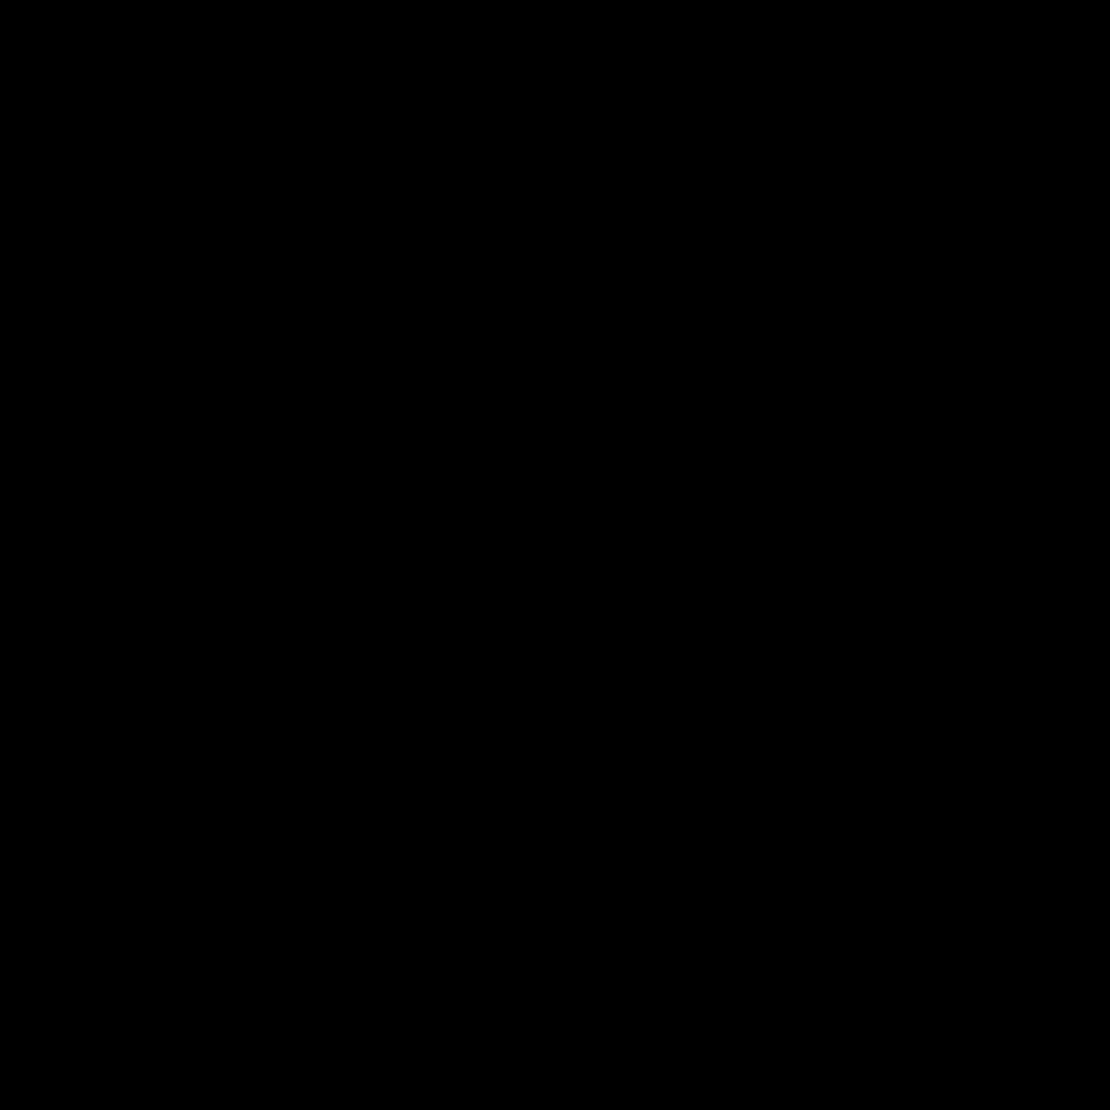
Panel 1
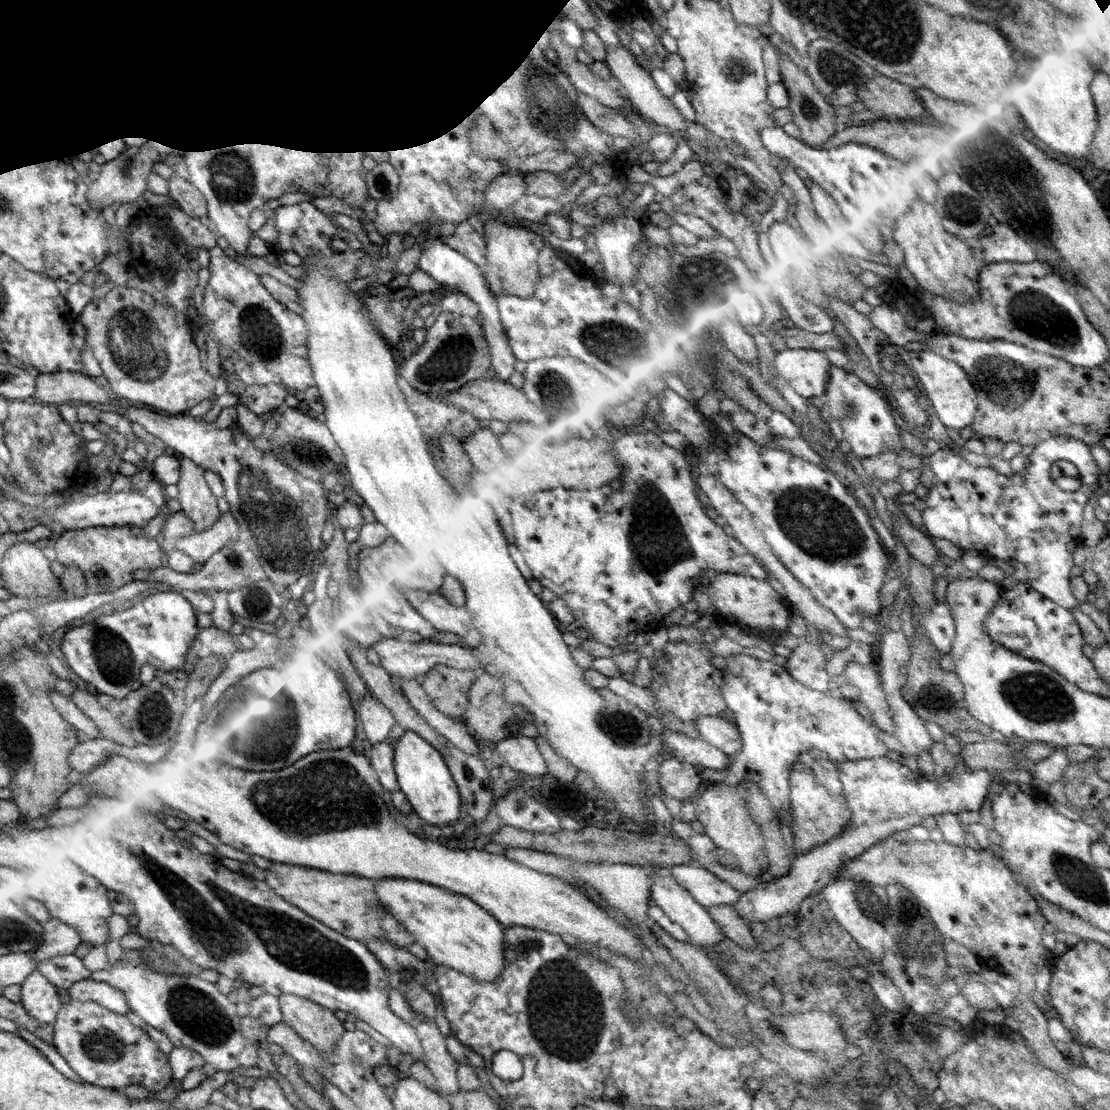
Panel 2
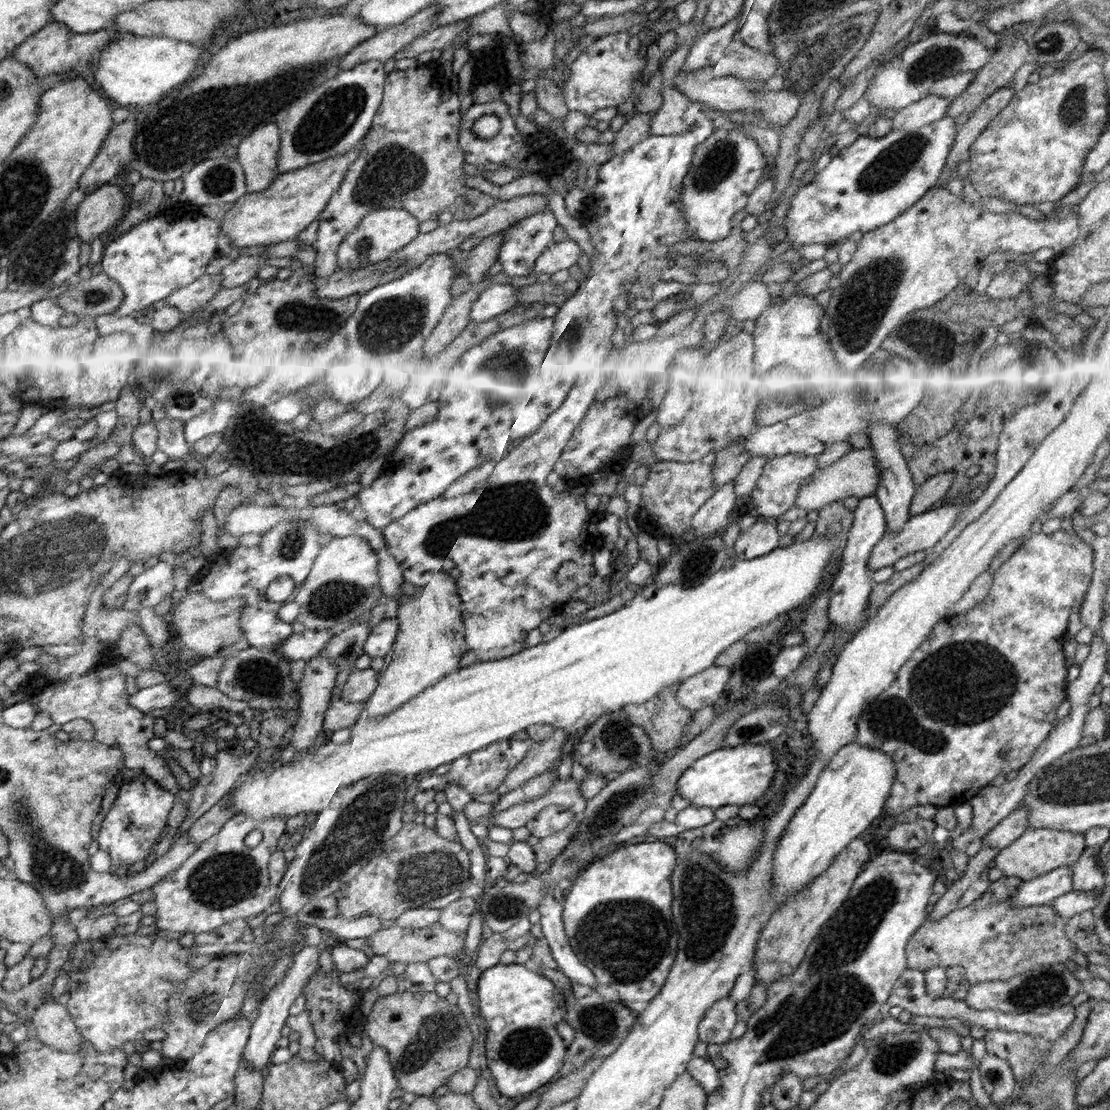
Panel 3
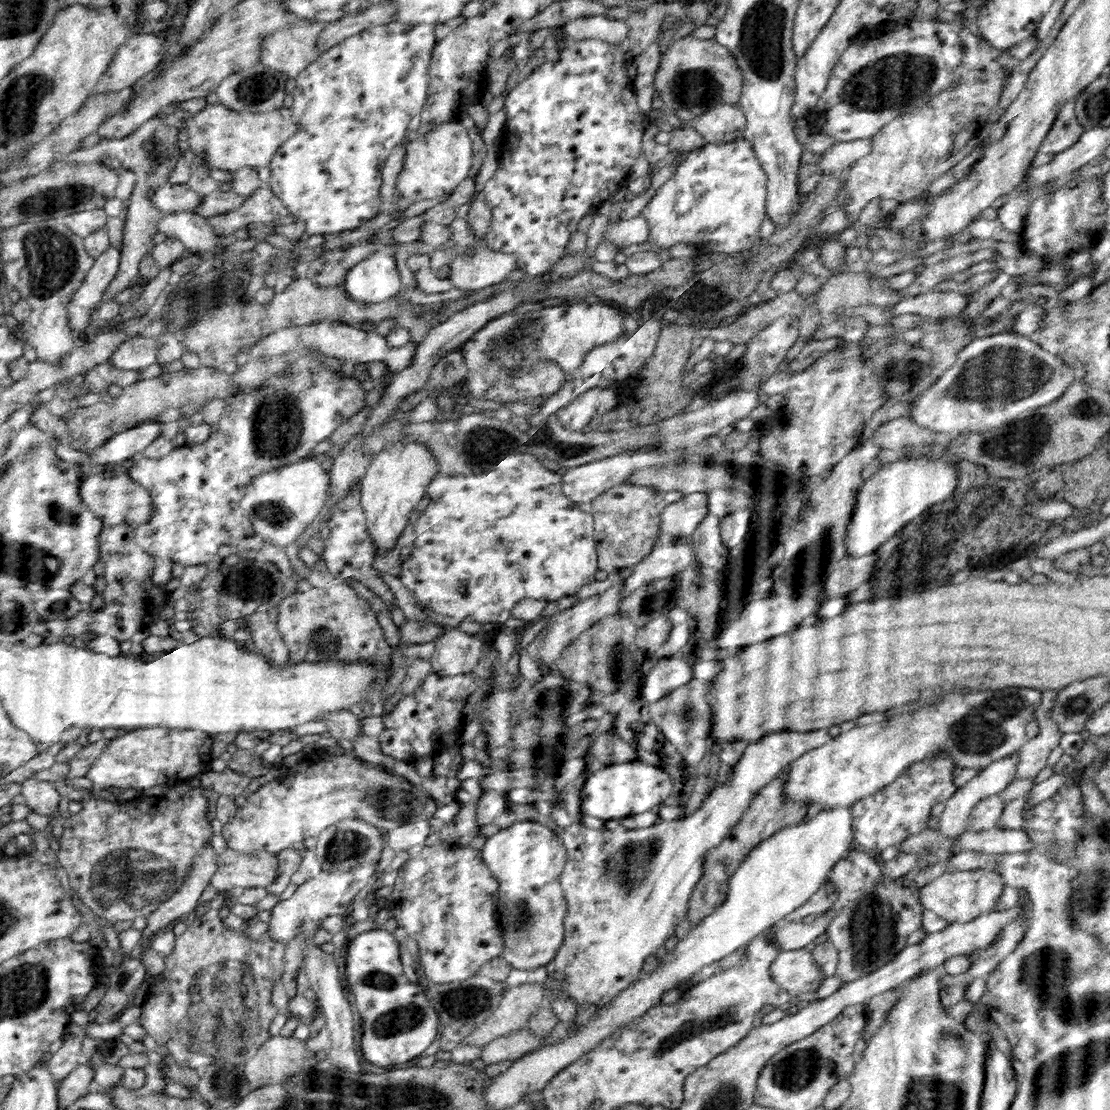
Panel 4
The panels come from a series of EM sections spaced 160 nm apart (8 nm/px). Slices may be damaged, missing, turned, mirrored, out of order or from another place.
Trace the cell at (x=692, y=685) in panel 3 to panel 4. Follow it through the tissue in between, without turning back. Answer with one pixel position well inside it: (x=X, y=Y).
(x=670, y=672)

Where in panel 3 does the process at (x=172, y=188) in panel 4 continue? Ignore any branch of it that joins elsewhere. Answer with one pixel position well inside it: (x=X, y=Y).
(x=192, y=298)

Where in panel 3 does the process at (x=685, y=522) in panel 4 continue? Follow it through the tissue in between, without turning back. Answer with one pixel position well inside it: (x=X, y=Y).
(x=729, y=461)

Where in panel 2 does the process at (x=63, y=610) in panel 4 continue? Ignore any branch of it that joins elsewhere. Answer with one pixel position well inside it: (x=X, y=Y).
(x=383, y=181)

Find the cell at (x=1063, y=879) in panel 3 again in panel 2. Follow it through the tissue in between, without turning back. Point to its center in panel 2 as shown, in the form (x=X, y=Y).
(x=350, y=1066)

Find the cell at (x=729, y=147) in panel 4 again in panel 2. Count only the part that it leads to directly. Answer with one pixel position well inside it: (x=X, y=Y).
(x=1029, y=703)

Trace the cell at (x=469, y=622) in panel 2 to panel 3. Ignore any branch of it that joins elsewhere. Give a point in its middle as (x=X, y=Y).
(x=543, y=754)

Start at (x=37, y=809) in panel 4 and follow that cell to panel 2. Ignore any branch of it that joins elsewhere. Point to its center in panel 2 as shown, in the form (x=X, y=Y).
(x=190, y=202)

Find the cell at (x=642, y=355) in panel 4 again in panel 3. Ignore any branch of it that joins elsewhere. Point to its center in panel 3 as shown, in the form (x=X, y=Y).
(x=674, y=409)

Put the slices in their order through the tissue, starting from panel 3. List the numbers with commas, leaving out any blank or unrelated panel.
3, 2, 4

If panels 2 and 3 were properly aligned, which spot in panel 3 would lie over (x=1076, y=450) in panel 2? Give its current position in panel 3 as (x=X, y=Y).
(x=465, y=110)

